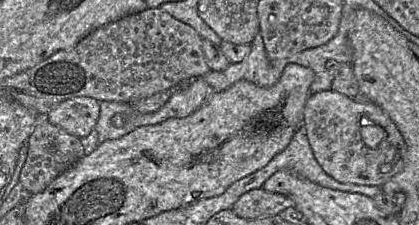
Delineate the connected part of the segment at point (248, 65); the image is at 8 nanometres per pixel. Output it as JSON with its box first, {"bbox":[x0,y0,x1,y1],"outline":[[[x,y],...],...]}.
{"bbox":[200,32,287,91],"outline":[[[258,32],[250,44],[249,54],[241,62],[229,63],[225,69],[209,71],[200,78],[204,79],[212,91],[226,89],[238,79],[247,79],[258,86],[270,87],[279,79],[286,65],[287,58],[270,60],[262,36]]]}

